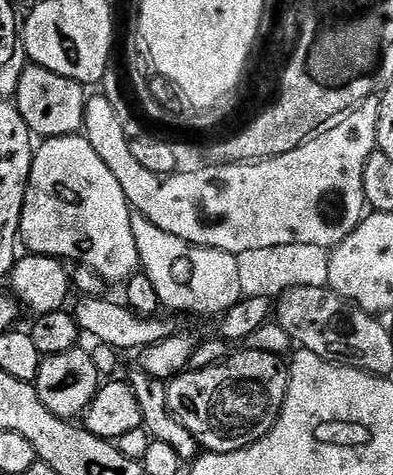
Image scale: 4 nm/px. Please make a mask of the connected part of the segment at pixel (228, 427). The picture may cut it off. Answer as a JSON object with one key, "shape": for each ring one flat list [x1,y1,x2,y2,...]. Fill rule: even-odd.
{"shape":[[243,349,237,353,208,368,187,369,166,384,170,412,196,437,199,448,215,455,251,447,264,438,276,425,286,400,288,371,279,356]]}

